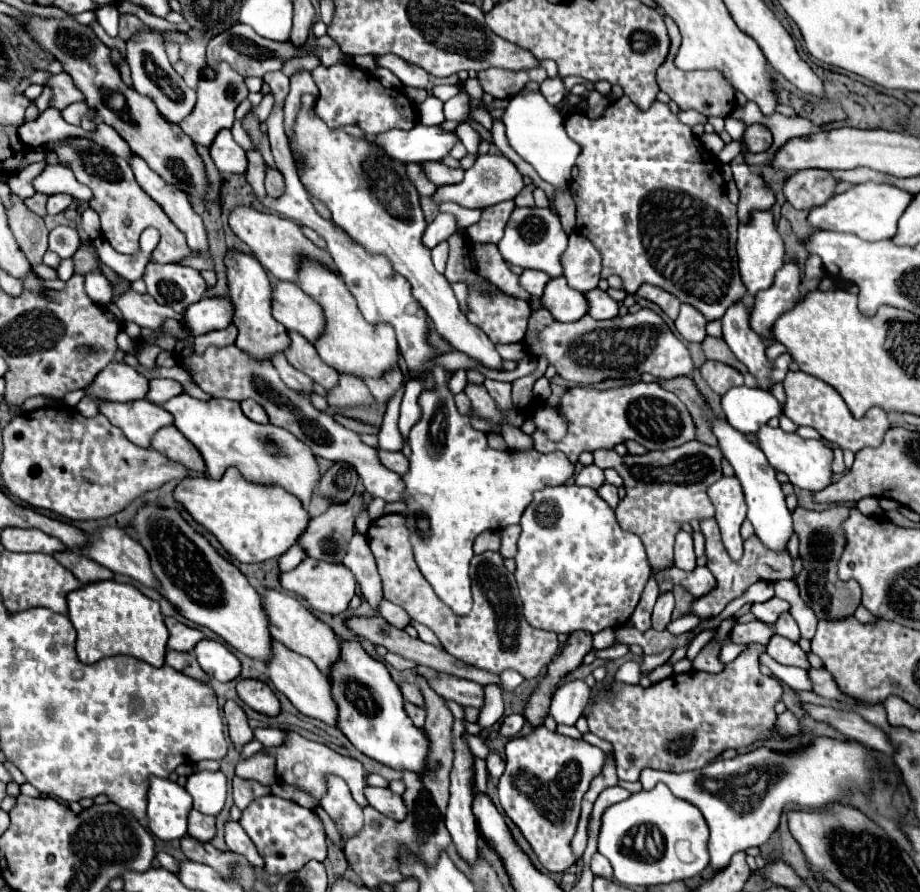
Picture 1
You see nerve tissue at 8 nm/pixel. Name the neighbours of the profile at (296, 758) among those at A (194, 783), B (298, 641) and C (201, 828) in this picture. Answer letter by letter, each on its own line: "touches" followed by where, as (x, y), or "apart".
A: apart
B: apart
C: apart

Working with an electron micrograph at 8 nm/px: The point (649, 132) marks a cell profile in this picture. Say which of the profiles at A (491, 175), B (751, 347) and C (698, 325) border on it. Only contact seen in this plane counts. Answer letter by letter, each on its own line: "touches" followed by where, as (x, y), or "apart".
A: apart
B: touches (730, 306)
C: touches (696, 310)

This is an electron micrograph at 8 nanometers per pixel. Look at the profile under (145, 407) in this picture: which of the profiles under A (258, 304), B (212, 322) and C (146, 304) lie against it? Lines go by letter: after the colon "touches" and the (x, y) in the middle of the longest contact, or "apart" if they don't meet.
A: apart
B: apart
C: apart

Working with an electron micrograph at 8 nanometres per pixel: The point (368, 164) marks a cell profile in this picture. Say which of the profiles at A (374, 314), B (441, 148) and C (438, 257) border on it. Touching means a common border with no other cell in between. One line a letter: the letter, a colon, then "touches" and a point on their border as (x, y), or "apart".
A: touches (387, 259)
B: touches (387, 152)
C: touches (434, 265)

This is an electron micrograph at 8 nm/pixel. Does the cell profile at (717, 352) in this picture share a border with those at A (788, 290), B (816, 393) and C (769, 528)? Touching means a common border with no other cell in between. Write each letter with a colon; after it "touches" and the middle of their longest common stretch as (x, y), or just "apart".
A: apart
B: apart
C: apart

